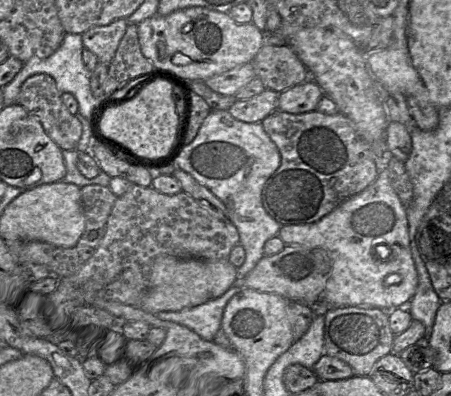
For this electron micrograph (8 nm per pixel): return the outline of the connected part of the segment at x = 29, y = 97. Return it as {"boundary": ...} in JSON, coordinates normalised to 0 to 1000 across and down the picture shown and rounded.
{"boundary":[[[80,187],[60,197],[44,225],[38,255],[91,311],[100,336],[137,376],[166,379],[182,341],[182,313],[142,268],[135,235],[120,199],[106,187]]]}

